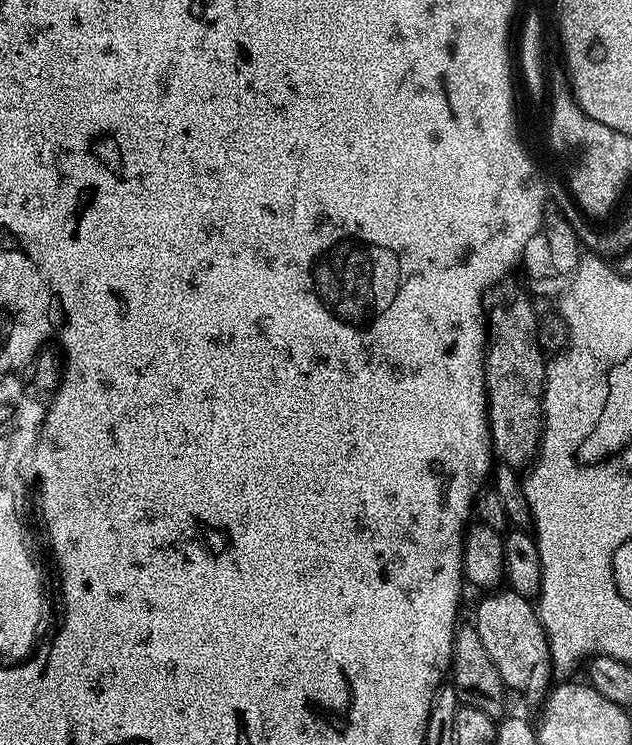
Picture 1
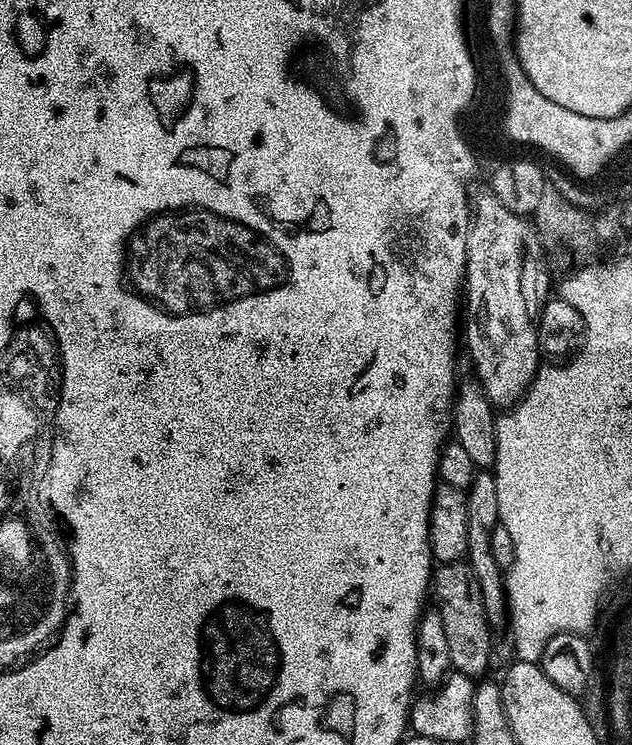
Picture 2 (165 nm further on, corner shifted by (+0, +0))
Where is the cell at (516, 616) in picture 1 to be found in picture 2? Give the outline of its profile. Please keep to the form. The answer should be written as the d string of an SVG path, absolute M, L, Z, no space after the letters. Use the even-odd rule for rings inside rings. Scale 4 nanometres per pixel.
M488 470L477 471L466 490L466 520L468 530L467 563L474 570L474 578L478 578L478 590L482 590L482 606L489 625L505 623L508 616L508 598L504 591L505 573L494 562L494 554L490 554L490 534L500 523L498 514L498 482L495 475Z

